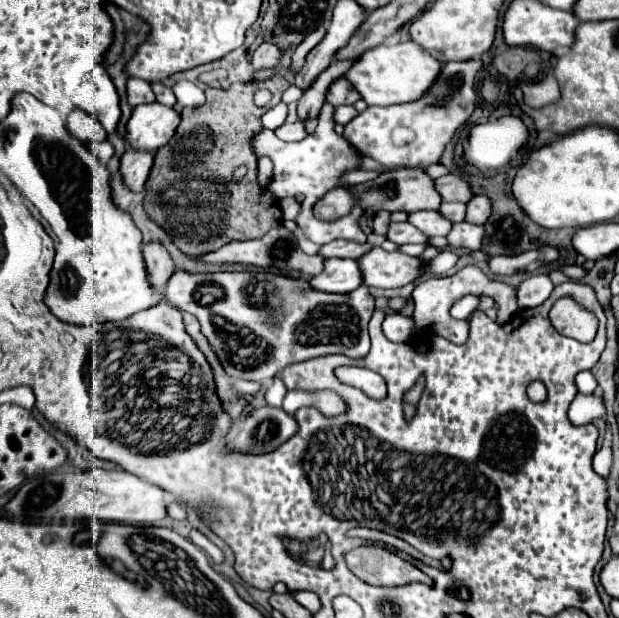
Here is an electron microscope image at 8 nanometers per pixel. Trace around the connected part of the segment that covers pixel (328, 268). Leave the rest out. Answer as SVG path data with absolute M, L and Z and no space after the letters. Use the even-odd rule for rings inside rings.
M332 258L324 262L322 274L314 276L308 280L308 284L314 290L320 292L350 292L362 284L360 270L356 266L356 260L342 260L342 258Z

